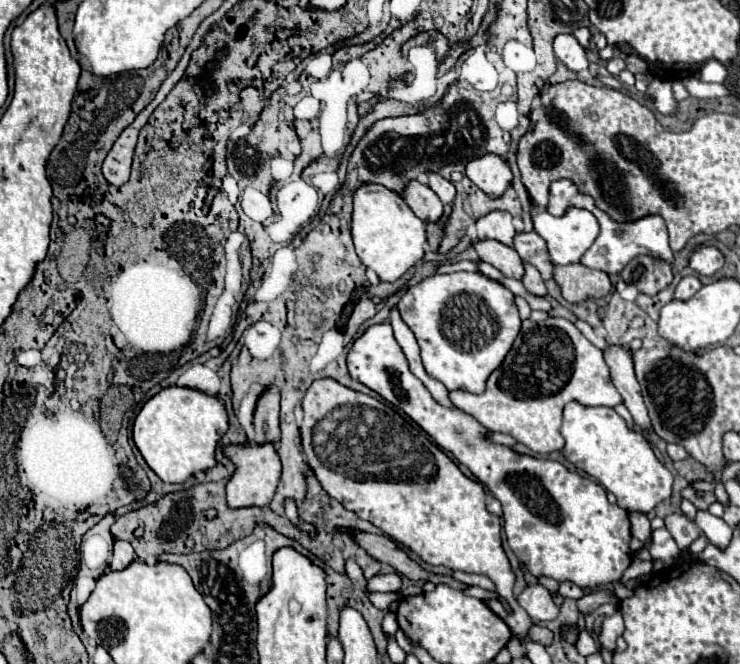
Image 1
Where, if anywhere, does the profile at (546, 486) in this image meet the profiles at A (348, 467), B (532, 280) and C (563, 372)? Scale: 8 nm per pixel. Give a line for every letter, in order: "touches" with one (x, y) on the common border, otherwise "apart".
A: touches (440, 447)
B: apart
C: touches (474, 418)

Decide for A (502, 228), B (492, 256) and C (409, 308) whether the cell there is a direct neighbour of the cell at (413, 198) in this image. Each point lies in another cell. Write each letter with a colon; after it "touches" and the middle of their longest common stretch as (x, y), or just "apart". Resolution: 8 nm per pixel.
A: apart
B: apart
C: apart

